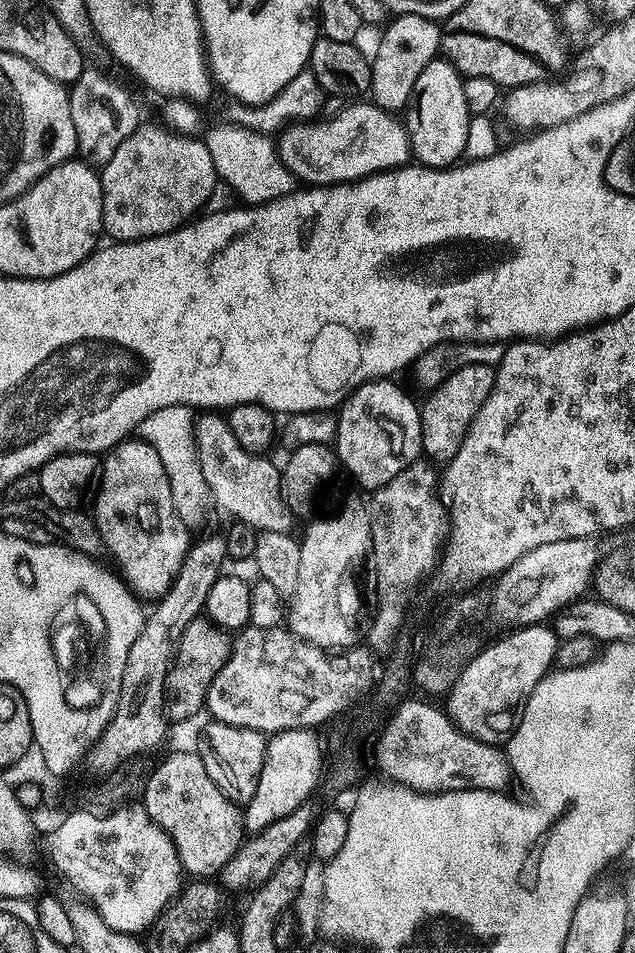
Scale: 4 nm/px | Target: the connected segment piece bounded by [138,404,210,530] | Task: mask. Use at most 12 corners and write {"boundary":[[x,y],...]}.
{"boundary":[[166,406],[138,432],[158,450],[172,505],[196,530],[210,508],[193,409]]}

